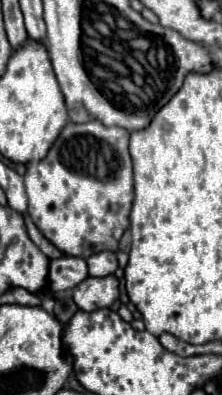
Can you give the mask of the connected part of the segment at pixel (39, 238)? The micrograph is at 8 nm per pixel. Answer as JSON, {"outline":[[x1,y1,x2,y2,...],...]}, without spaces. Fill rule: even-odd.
{"outline":[[24,214,24,222,26,222,26,230,28,230,28,236,30,236,30,240,52,260,52,258,60,258,62,254,38,232,38,228,32,224,32,220,30,220,30,216,28,214]]}

